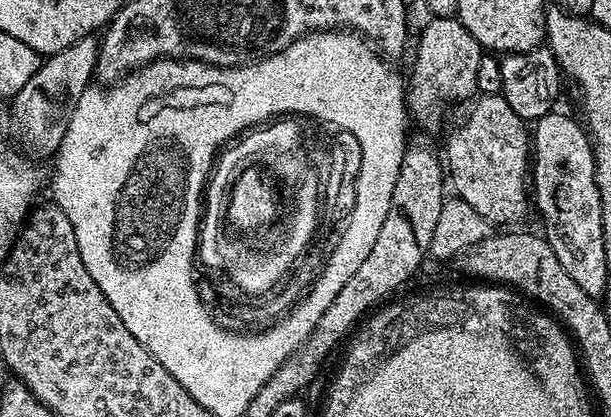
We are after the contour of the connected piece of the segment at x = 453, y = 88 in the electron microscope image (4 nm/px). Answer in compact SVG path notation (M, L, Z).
M432 17L430 19L431 23L428 24L427 27L424 28L423 31L419 34L419 47L415 50L415 67L411 70L411 82L409 78L409 85L405 90L405 97L407 99L407 108L410 114L410 117L413 119L414 125L415 122L419 126L424 126L427 130L435 130L439 125L443 122L443 117L447 114L447 105L450 102L463 102L466 103L468 100L474 99L477 94L477 64L481 64L481 56L485 52L483 47L480 46L477 39L471 35L469 32L469 28L465 28L462 24L459 23L458 17L453 18L437 18Z

